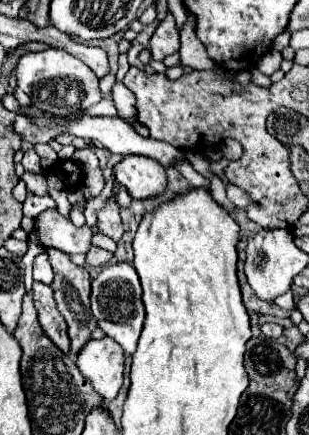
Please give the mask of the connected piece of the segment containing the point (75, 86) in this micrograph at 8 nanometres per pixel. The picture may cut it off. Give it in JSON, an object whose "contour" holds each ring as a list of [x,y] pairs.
{"contour":[[[54,47],[38,53],[32,51],[24,53],[16,65],[16,79],[18,79],[18,87],[32,99],[34,105],[54,115],[78,113],[102,99],[96,73],[88,69],[88,65],[76,59],[74,55],[66,51],[58,51]]]}

